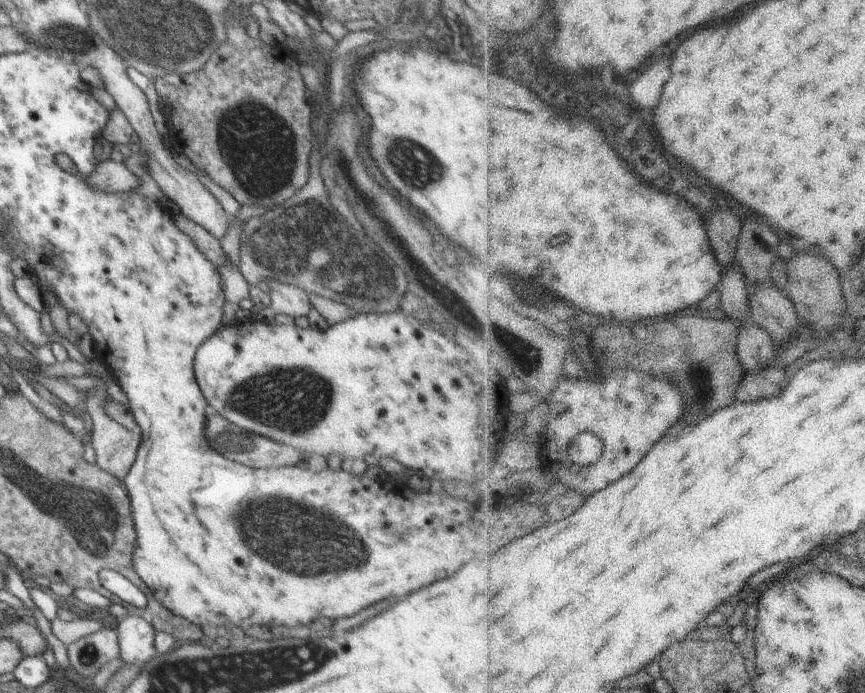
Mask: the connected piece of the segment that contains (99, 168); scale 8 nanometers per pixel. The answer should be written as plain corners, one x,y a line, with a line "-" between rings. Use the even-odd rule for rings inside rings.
112,159
96,165
85,180
90,189
103,193
128,193
138,186
138,180
125,168
123,162

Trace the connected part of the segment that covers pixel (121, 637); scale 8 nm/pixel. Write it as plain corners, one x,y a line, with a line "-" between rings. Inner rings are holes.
127,616
116,628
121,659
125,664
146,664
156,653
155,630
148,617

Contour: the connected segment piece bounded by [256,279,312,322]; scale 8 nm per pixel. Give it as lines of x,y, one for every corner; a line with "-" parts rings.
276,279
267,282
270,288
271,305
260,309
257,316
262,316
266,322
275,321
278,317
292,321
295,318
308,316
312,306
308,302
306,292

